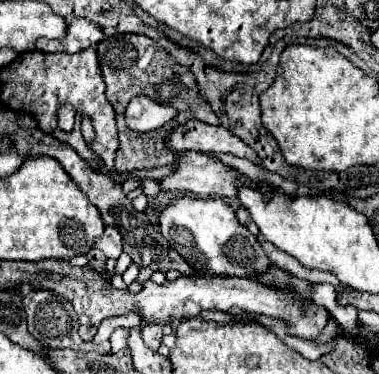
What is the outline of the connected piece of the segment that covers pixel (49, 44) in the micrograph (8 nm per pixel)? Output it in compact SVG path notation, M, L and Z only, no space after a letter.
M73 19L67 25L67 35L61 39L37 39L35 49L45 51L45 53L55 53L55 51L67 51L67 53L77 53L83 51L103 39L101 27L87 19Z

